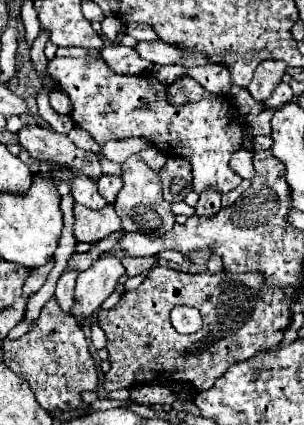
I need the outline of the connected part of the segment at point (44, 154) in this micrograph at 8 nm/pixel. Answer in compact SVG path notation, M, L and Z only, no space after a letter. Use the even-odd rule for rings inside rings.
M24 127L18 131L20 145L38 161L54 161L90 179L100 177L98 153L78 149L66 135L42 127Z

